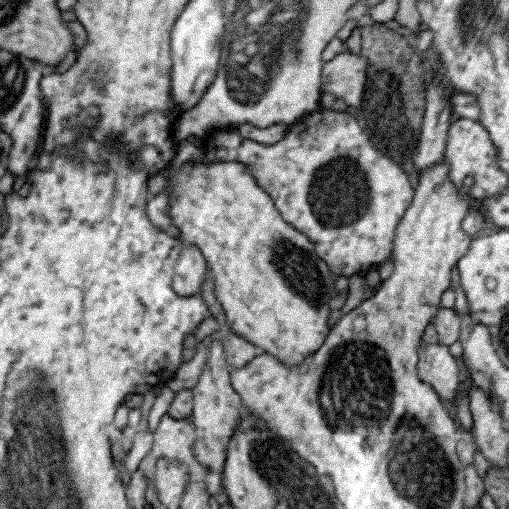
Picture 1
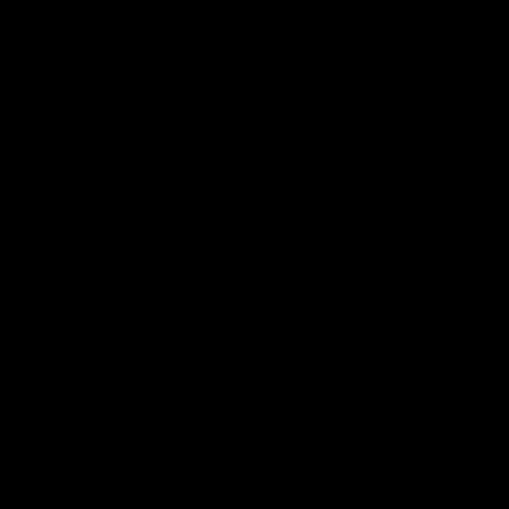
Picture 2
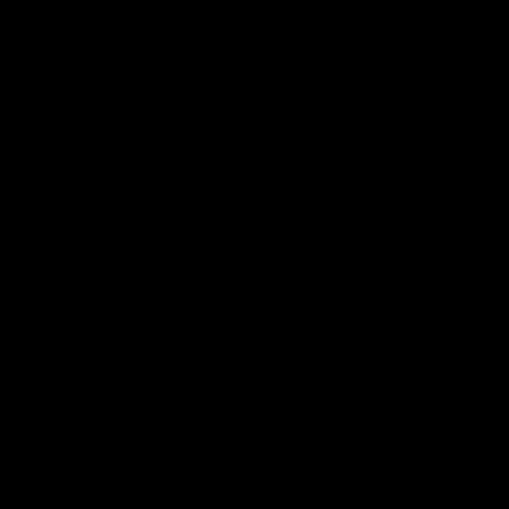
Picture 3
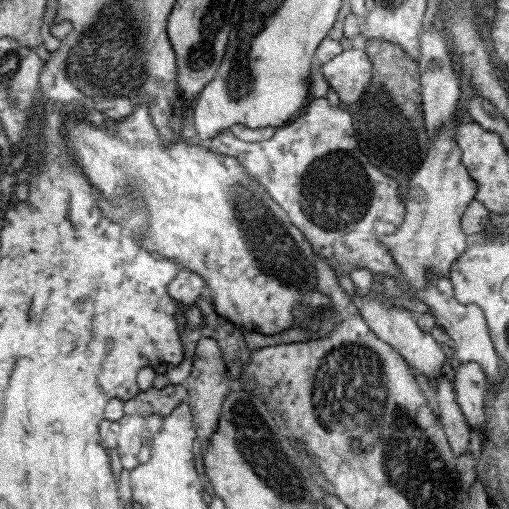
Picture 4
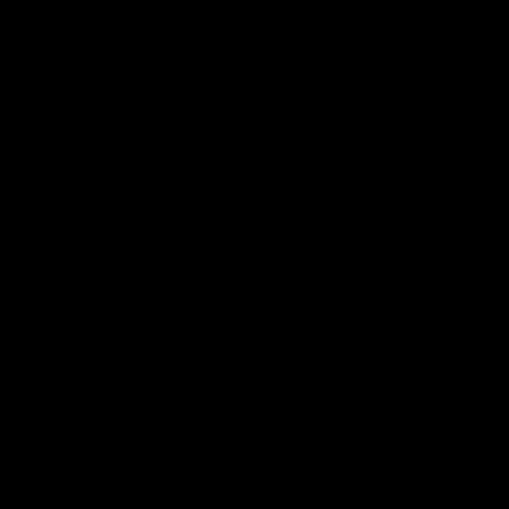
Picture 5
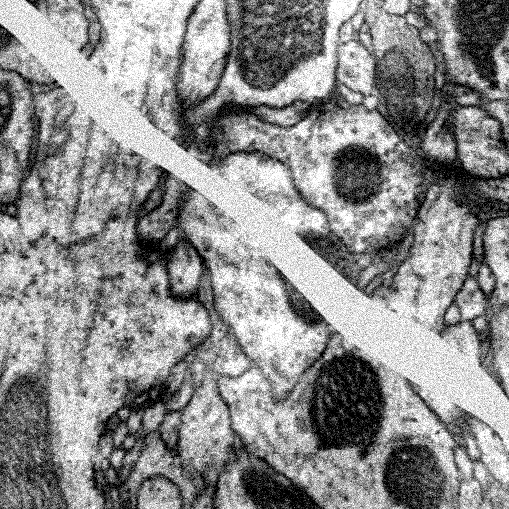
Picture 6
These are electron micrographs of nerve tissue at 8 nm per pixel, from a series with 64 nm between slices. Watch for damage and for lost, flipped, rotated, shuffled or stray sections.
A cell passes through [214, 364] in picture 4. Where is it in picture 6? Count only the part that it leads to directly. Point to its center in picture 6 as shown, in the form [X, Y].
[206, 444]

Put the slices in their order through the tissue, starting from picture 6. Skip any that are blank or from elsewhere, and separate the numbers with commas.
6, 1, 4

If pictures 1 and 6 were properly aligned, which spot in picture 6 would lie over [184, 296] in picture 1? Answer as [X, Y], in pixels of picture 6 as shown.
[177, 305]

